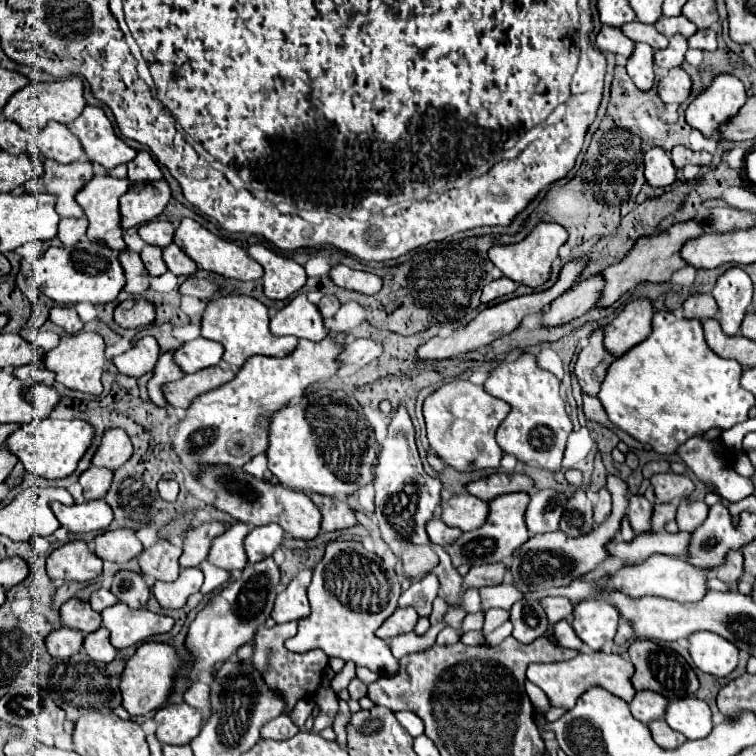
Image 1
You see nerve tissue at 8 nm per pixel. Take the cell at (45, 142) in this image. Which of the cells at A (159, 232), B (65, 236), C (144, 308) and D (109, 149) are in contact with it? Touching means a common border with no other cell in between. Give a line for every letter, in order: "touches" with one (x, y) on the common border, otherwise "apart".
A: apart
B: apart
C: apart
D: touches (78, 139)

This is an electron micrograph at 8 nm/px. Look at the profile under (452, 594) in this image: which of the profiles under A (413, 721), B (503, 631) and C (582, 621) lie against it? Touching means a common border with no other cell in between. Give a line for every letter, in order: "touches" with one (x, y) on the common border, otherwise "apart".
A: apart
B: apart
C: apart

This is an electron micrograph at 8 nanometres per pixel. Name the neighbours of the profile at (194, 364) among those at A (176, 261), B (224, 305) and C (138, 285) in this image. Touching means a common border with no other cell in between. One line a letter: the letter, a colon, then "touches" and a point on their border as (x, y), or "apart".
A: apart
B: touches (217, 342)
C: apart

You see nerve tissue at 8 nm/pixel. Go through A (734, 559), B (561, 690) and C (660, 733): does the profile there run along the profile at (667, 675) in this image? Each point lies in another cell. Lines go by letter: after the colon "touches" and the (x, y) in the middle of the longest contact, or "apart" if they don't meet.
A: apart
B: touches (633, 673)
C: apart

